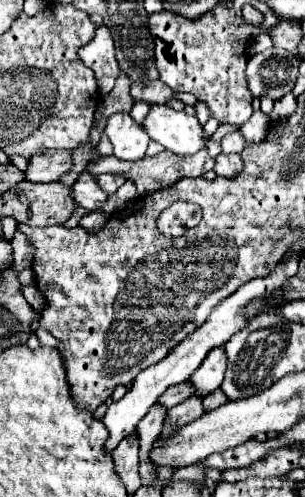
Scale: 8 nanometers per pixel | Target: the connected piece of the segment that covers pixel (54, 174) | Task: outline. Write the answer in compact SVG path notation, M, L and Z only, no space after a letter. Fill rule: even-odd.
M48 150L44 154L36 154L28 160L28 168L24 170L26 180L30 182L58 182L62 174L72 168L72 152L70 150Z

